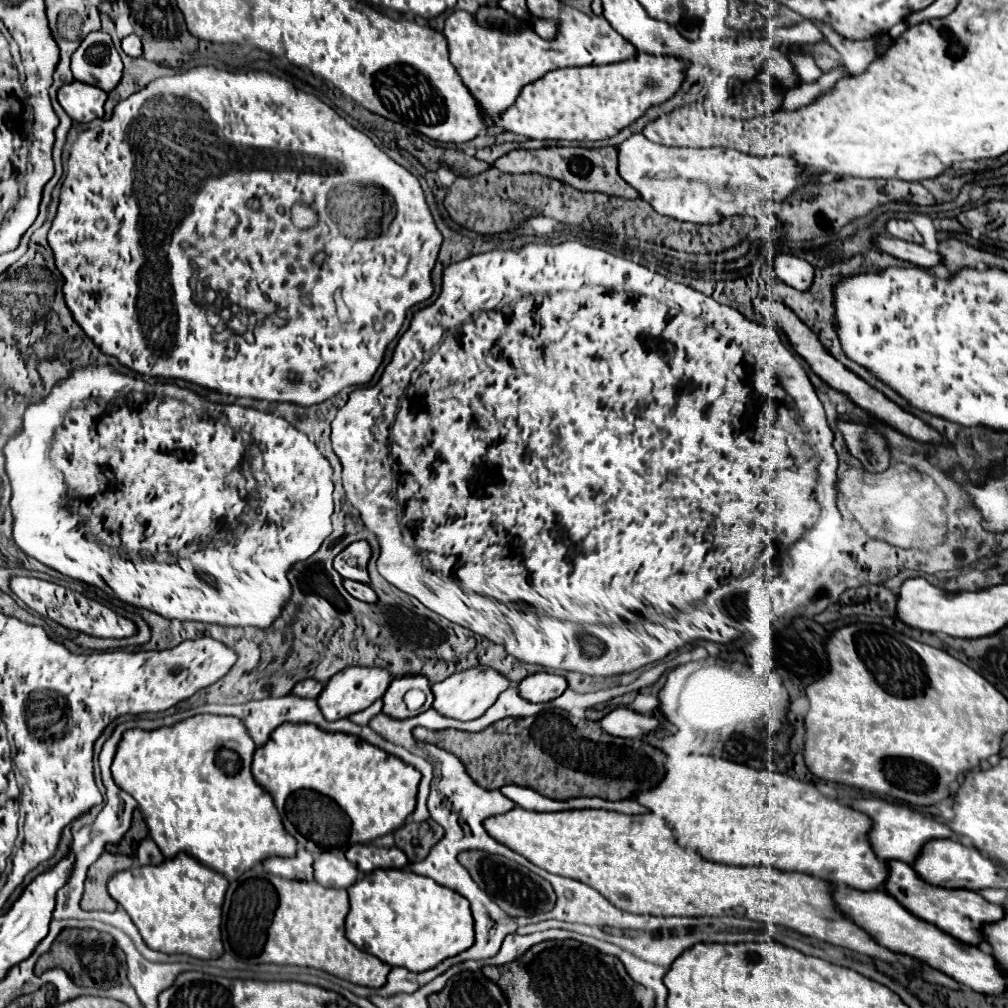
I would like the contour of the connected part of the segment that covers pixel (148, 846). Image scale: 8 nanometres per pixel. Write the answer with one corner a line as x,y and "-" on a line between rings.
146,837
140,843
140,847
138,847
138,861
140,861
140,865
158,865
158,863
164,861
162,851
158,849
158,845
150,837

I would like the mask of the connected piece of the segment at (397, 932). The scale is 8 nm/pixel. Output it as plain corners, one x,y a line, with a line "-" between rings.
372,871
348,887
350,911
346,915
346,937
362,951
392,967
426,971
446,957
466,951
474,943
474,921
468,901
430,877
406,871

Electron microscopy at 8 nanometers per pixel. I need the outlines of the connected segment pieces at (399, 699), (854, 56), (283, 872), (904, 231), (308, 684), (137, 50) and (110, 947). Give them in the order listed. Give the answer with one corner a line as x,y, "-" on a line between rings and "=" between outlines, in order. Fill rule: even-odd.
408,675
408,677
394,679
382,699
384,699
382,713
390,715
394,719
406,719
406,717
412,717
412,715
428,711
432,707
432,703
434,703
434,693
430,689
430,681
424,675
-
410,689
422,689
426,693
426,701
424,701
424,705
418,711
408,711
408,707
404,703
404,695
=
814,21
814,25
822,31
824,39
840,53
842,63
848,67
850,73
862,73
872,59
876,59
878,41
876,39
864,39
864,41
852,41
844,39
840,33
834,33
834,29
822,21
=
304,849
298,851
294,857
268,857
264,859
264,871
272,875
280,875
284,879
298,879
298,881
314,881
312,875
312,855
=
890,219
886,223
886,231
892,233
894,237
898,237
898,239
912,241
912,243
922,243
922,235
916,231
916,227
910,221
904,221
904,219
=
306,679
306,681
300,681
294,685
292,689
292,695
296,697
316,697
320,691
322,691
322,683
316,681
316,679
=
130,35
130,37
124,37
122,39
122,51
128,55
128,57
140,57
142,55
142,43
136,35
=
64,929
58,939
54,941
52,949
38,957
34,973
42,975
46,969
60,967
64,969
76,985
84,987
112,987
112,985
126,985
126,955
116,945
112,935
100,933
94,929

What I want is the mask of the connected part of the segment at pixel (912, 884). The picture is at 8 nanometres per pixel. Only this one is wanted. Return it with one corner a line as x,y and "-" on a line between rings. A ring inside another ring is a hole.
886,861
890,867
890,873
884,881
884,889
900,899
900,903
912,911
916,917
936,925
940,931
948,933
954,939
960,939
964,943
980,943
982,941
982,931
980,927
984,923
994,923
1000,917
1004,917
1004,909
1000,905
992,905
986,899
980,897
980,893
970,891
970,889
944,889
926,883
924,879
918,877
918,873
904,861

